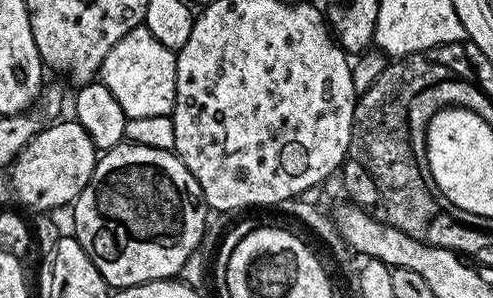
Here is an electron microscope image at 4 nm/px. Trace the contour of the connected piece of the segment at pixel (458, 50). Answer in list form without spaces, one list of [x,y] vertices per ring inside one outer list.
[[[456,42],[433,47],[427,53],[397,57],[389,61],[370,90],[359,95],[356,100],[348,158],[362,165],[376,184],[388,224],[406,232],[411,238],[425,239],[429,225],[439,210],[435,198],[427,191],[430,186],[425,180],[423,167],[415,158],[410,136],[406,132],[400,131],[399,134],[392,130],[392,110],[403,111],[410,100],[422,92],[422,88],[430,88],[448,78],[450,73],[471,81],[475,77],[476,66],[468,63],[467,50],[462,42]]]

